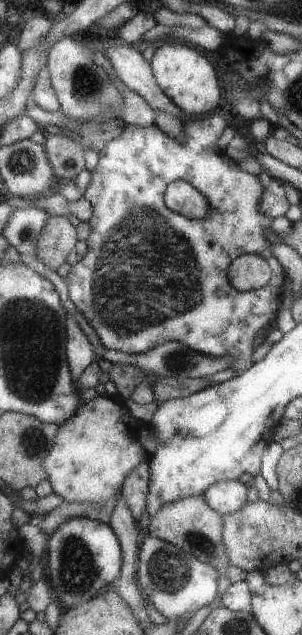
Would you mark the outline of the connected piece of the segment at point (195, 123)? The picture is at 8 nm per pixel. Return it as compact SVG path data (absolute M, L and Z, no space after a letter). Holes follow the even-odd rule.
M208 114L192 117L181 123L181 133L185 140L181 144L178 139L159 130L154 122L145 126L127 124L117 138L99 146L97 164L90 172L91 180L82 196L91 204L92 209L91 218L87 222L91 232L84 241L87 252L79 262L71 266L64 279L69 300L95 331L104 350L141 354L173 341L179 342L191 352L207 354L211 358L233 356L235 362L227 369L232 369L234 376L253 364L253 338L259 330L274 322L285 277L265 237L265 230L272 219L259 210L263 189L258 176L249 175L239 168L238 162L229 158L217 146L226 127L226 121L221 116ZM181 179L205 196L207 204L211 206L209 216L193 220L165 207L163 194L167 184ZM243 254L256 254L267 261L271 279L266 286L248 292L239 292L229 286L228 266Z

